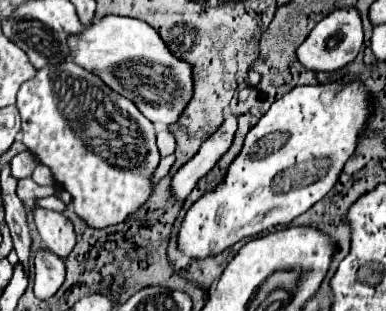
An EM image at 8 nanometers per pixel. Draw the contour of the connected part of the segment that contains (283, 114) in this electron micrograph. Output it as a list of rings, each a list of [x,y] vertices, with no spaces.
[[[352,82],[348,86],[296,86],[292,92],[276,100],[270,110],[256,122],[256,126],[246,134],[244,146],[230,164],[222,182],[218,182],[216,188],[206,190],[186,212],[178,230],[180,252],[190,256],[192,260],[206,260],[224,252],[242,238],[258,236],[278,226],[286,226],[296,216],[304,214],[304,210],[324,198],[338,180],[342,166],[356,150],[358,134],[362,132],[360,128],[368,118],[368,112],[368,92],[360,82]]]

